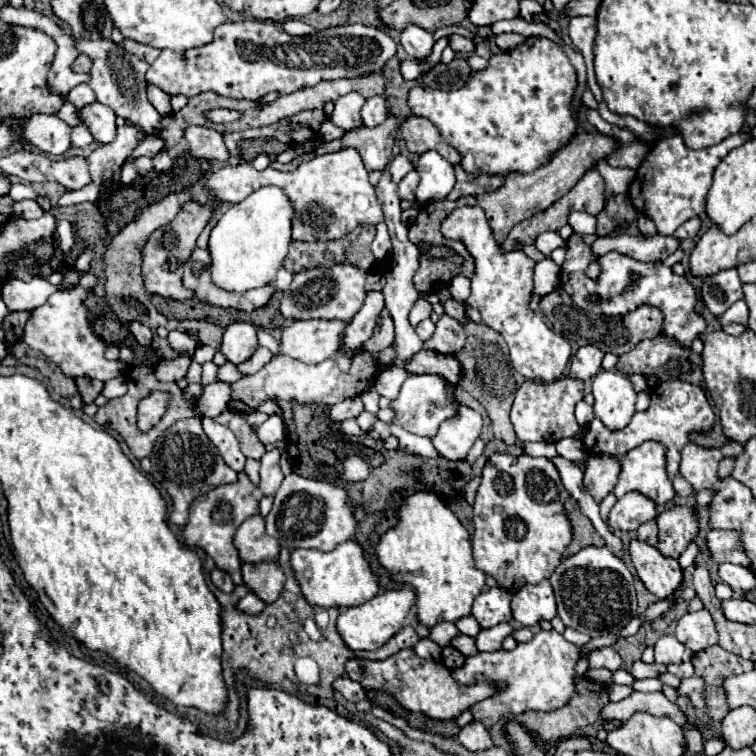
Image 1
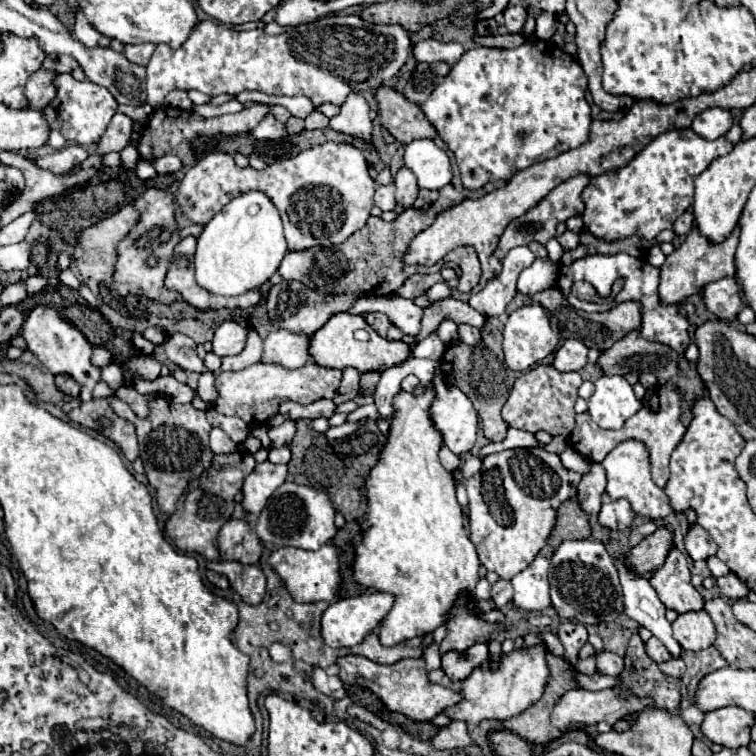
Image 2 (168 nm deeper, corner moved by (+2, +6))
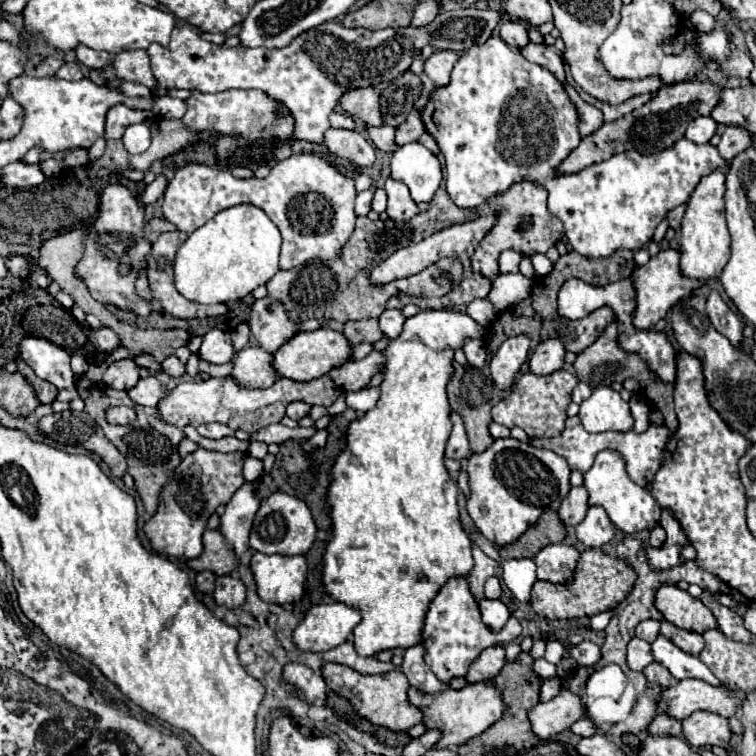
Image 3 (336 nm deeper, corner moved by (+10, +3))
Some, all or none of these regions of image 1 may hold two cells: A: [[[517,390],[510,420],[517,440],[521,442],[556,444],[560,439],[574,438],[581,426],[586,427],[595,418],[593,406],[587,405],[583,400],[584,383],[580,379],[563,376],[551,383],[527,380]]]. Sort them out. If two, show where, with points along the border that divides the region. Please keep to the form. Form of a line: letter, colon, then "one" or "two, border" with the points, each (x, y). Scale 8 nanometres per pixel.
A: two, border (582, 400), (574, 406), (574, 416), (581, 425)

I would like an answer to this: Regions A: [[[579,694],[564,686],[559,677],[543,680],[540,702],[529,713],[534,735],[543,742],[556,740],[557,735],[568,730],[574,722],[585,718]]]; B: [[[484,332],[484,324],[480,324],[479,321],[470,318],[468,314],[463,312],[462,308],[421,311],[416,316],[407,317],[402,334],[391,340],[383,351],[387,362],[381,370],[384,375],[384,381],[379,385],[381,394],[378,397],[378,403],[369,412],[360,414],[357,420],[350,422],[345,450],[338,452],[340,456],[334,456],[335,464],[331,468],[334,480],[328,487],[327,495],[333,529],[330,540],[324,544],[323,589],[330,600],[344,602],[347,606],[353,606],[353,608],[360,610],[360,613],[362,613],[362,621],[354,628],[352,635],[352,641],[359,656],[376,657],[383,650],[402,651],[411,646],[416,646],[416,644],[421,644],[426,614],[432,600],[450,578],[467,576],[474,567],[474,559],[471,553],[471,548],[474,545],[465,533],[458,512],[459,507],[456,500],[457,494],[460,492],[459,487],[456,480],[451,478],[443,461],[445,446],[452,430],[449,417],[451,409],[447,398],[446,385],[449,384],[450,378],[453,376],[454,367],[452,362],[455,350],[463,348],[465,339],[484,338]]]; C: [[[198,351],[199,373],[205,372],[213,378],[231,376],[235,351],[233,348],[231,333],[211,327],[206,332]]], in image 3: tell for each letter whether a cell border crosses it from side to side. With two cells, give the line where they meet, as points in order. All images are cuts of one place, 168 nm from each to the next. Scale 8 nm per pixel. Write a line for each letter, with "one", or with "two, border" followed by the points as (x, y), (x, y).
A: two, border (564, 686), (552, 698), (540, 701)
B: one
C: two, border (201, 359), (212, 363), (232, 361)

